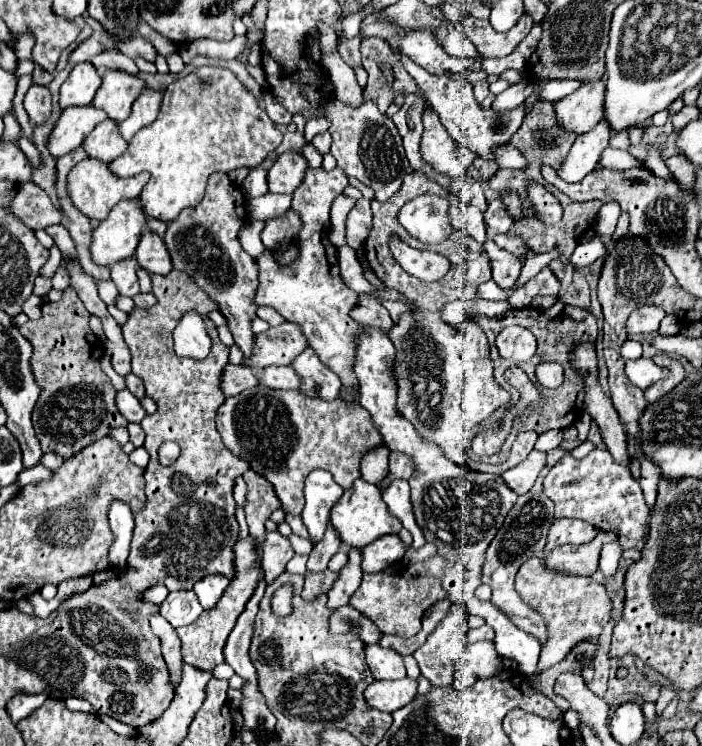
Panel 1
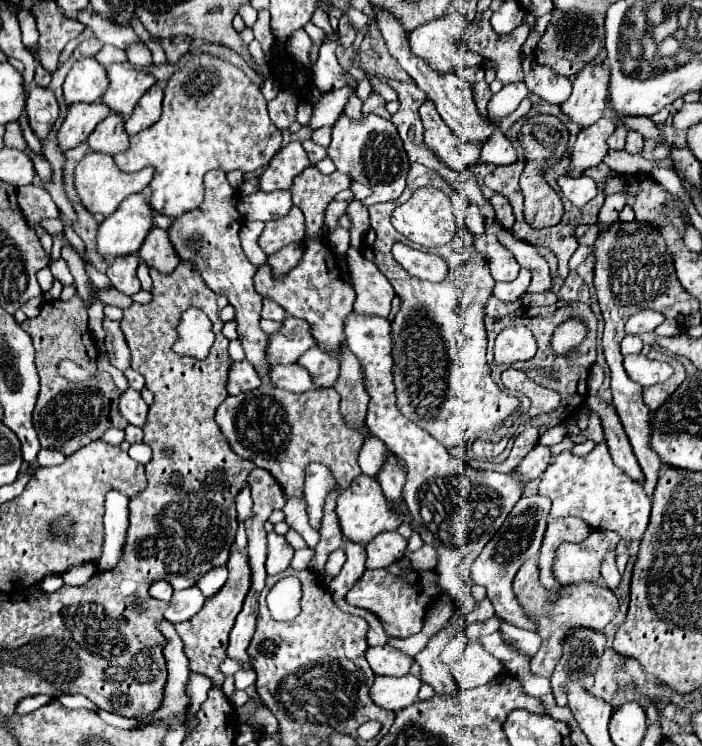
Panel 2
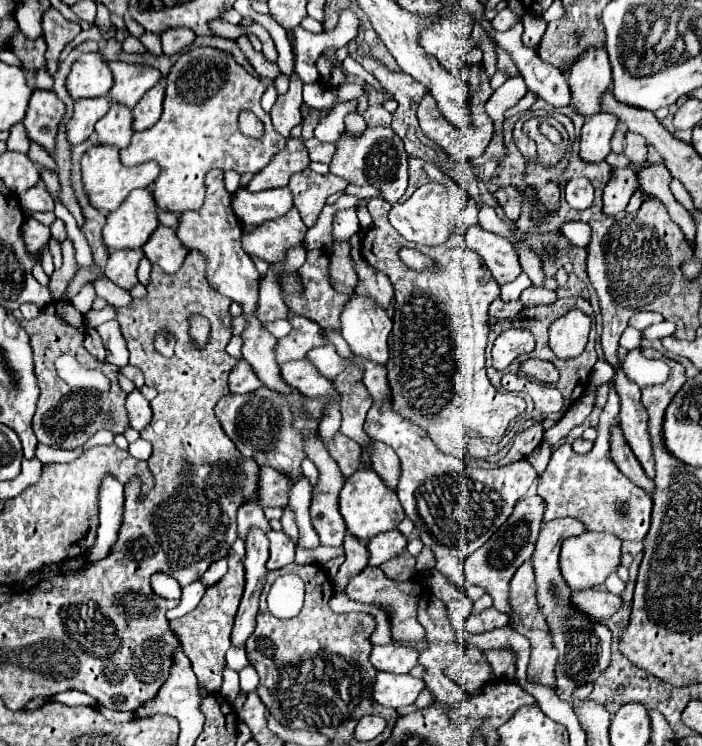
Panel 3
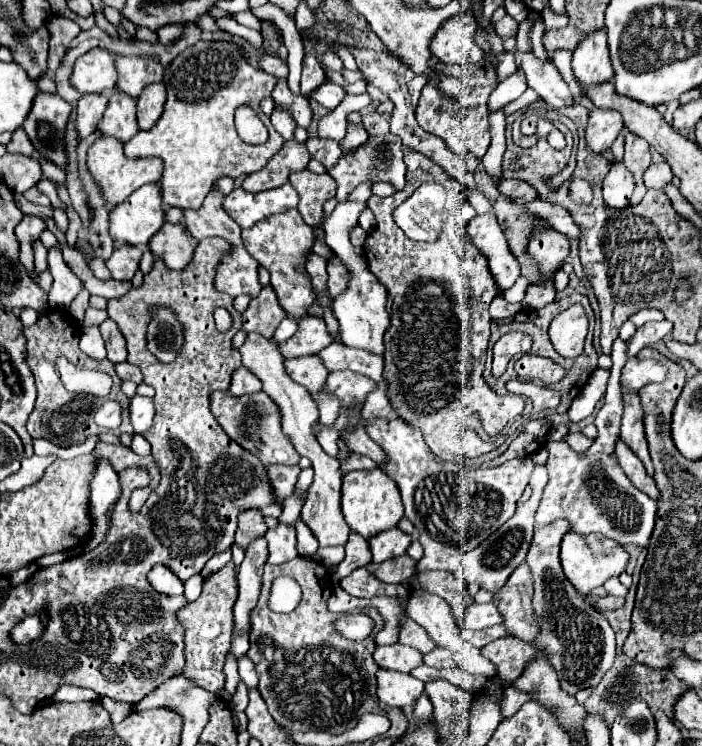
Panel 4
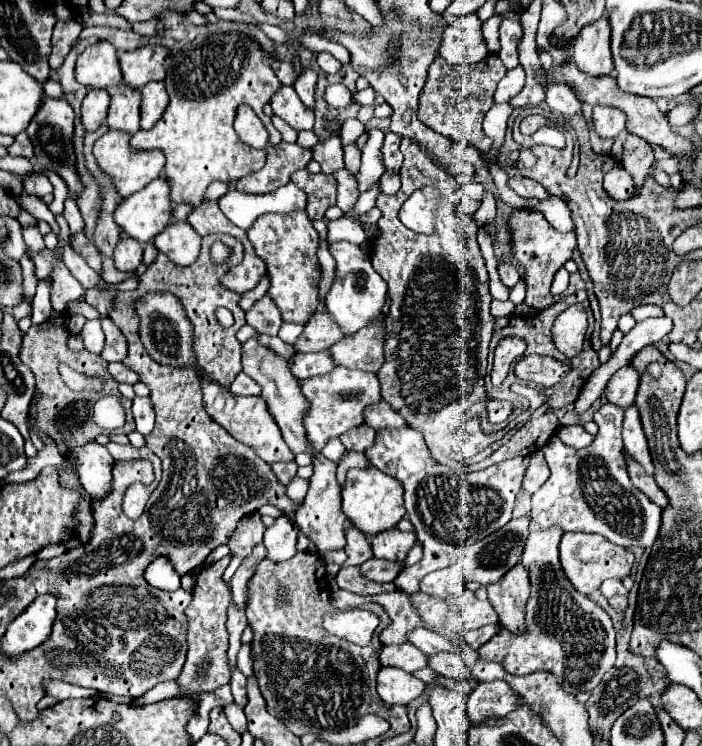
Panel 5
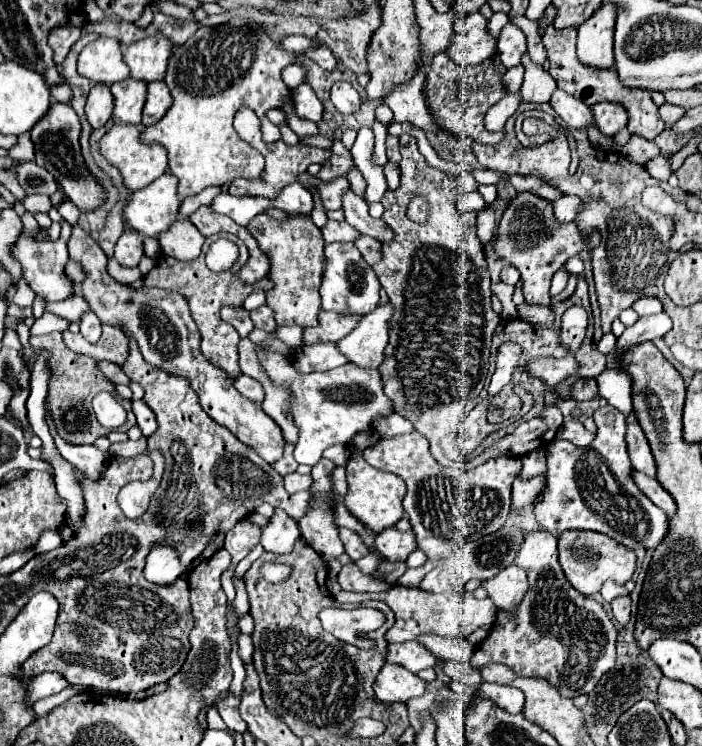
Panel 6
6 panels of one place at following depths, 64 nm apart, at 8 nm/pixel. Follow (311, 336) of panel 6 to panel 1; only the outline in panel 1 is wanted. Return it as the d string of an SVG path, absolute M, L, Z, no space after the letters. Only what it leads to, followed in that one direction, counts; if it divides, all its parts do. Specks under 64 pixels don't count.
M282 322L280 326L270 328L268 332L262 332L256 336L256 352L252 352L250 358L244 362L250 366L286 366L292 364L292 360L308 348L308 342L304 338L304 332L300 324L296 322Z

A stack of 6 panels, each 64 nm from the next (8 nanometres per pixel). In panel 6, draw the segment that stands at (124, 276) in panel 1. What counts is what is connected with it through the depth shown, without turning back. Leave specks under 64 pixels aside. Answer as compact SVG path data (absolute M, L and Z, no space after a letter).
M126 228L116 244L116 252L114 258L122 264L122 266L138 266L140 258L142 258L142 240L144 236L132 228Z

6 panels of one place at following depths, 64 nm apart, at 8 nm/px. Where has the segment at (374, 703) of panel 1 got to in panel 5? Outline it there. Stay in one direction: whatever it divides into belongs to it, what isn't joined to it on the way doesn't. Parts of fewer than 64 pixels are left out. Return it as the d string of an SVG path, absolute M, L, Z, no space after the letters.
M380 668L378 672L378 696L386 704L408 704L418 698L426 684L416 676L400 670L400 668Z

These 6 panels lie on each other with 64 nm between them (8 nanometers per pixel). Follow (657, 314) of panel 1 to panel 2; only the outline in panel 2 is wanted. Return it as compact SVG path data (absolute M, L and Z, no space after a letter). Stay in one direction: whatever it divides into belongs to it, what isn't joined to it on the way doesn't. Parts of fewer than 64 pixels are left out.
M644 310L644 312L638 312L638 314L634 314L634 316L628 318L626 332L636 332L636 334L652 332L662 320L664 320L664 316L660 316L660 312Z

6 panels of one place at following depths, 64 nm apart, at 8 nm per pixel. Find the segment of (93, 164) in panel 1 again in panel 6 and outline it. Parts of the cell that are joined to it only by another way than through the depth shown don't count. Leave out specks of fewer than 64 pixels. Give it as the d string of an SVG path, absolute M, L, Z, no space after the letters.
M114 124L100 140L100 148L102 154L108 158L110 164L114 164L116 168L120 168L122 176L124 176L124 184L130 190L140 190L144 186L148 186L152 180L156 180L158 176L162 176L168 170L168 156L166 156L166 148L162 144L148 144L142 140L142 132L144 132L144 124Z

